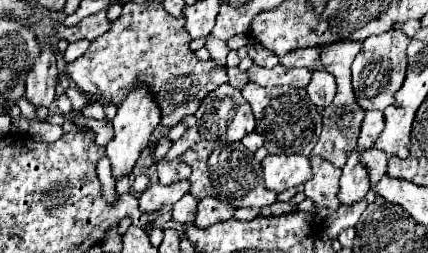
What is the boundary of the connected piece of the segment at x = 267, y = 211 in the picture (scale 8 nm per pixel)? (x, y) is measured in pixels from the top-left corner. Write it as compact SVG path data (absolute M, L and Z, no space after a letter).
M276 202L272 206L264 206L262 208L262 214L264 216L280 216L280 214L288 214L288 212L294 212L296 206L290 204L290 202Z

